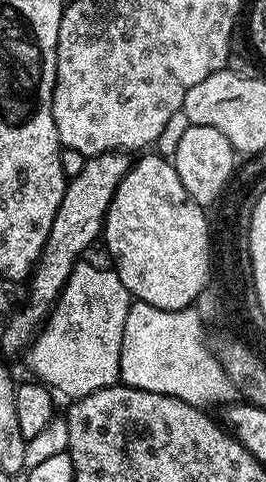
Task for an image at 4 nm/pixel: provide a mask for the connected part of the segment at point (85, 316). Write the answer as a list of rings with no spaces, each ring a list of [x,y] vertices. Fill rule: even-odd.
[[[80,261],[72,269],[47,321],[27,351],[32,374],[42,384],[72,400],[118,382],[123,328],[133,302],[116,270],[87,262]]]

